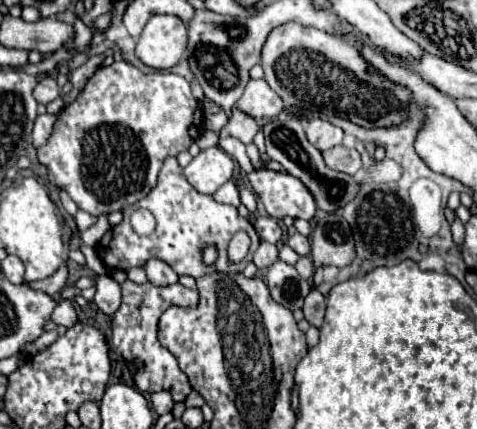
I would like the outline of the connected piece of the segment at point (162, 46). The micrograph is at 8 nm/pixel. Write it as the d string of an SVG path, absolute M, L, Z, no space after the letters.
M155 14L143 28L135 56L149 68L169 70L173 68L187 46L187 28L177 16Z

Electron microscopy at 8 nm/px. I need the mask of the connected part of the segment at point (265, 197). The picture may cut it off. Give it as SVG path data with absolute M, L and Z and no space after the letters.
M263 168L263 170L251 172L249 182L251 182L251 188L255 190L255 194L265 204L265 210L269 212L269 216L273 216L277 220L281 220L285 216L311 220L315 216L317 204L313 202L313 194L309 194L309 190L305 190L305 184L299 178L293 178L291 174L285 174L285 172L271 172L271 170Z

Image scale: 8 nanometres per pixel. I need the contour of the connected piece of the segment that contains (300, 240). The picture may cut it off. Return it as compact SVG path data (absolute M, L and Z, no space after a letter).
M293 234L293 236L289 236L289 238L287 238L287 244L289 244L297 254L301 254L301 256L307 256L309 250L311 250L309 238L305 238L305 236L301 236L301 234Z

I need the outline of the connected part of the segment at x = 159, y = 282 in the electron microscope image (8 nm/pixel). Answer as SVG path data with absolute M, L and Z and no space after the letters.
M159 258L147 260L145 270L147 270L149 282L155 284L155 286L169 286L169 284L175 284L177 278L179 278L179 276L171 270L171 266L165 264L165 262L159 260Z

